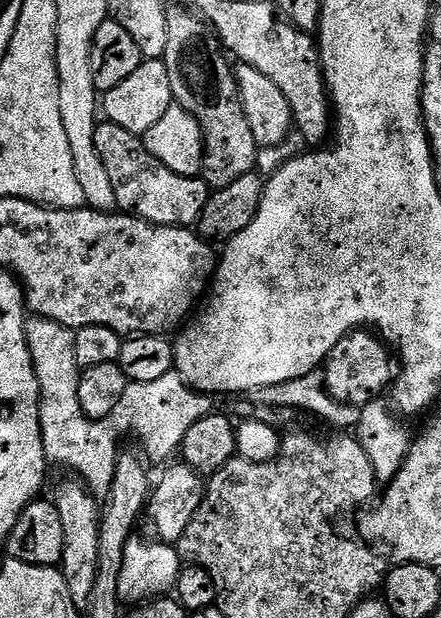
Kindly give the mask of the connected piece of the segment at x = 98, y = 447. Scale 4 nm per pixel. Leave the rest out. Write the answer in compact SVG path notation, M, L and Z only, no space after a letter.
M32 316L27 319L28 347L32 356L34 370L38 376L38 388L40 389L40 427L42 428L42 440L44 451L49 463L60 466L69 466L69 471L75 472L83 481L88 483L88 489L97 496L107 495L114 480L116 462L122 455L120 437L133 430L136 434L148 438L152 446L176 446L183 447L184 437L199 418L213 413L213 399L200 391L193 389L187 379L178 373L170 373L166 376L158 376L158 380L150 380L139 384L130 384L118 404L116 413L111 418L90 419L82 412L82 404L78 400L78 384L82 373L78 360L74 356L74 340L76 330L69 328L62 322L55 321L47 316Z

